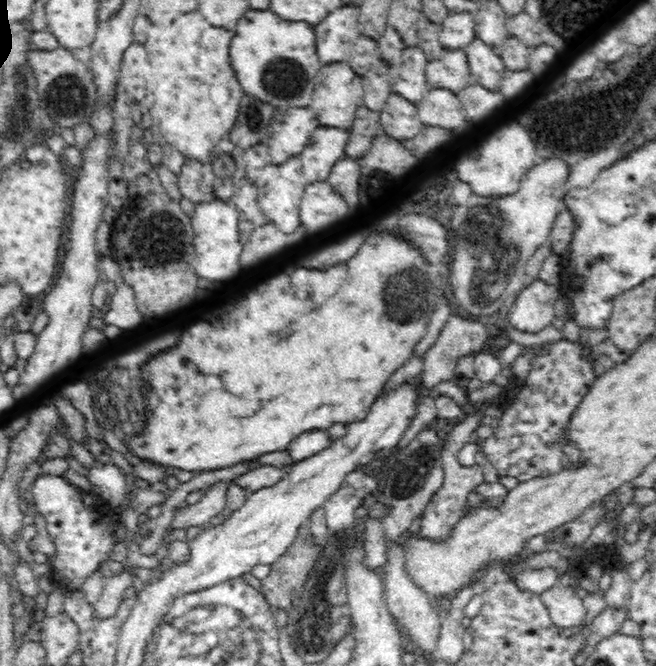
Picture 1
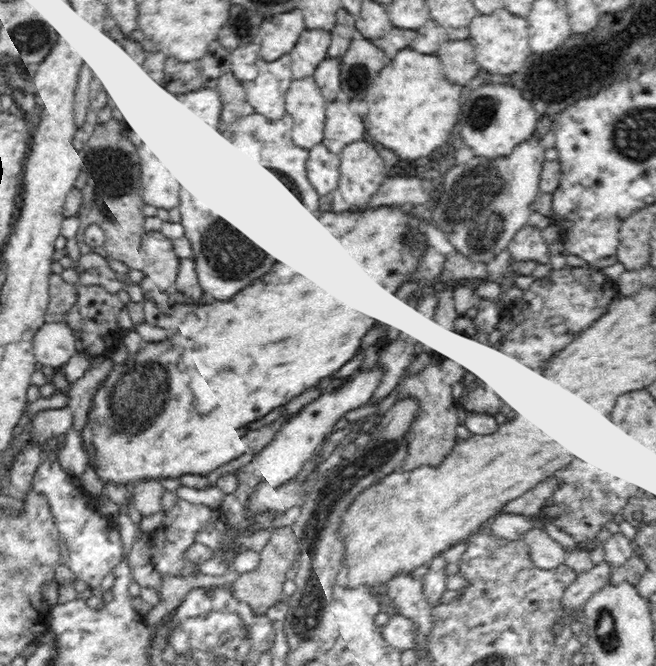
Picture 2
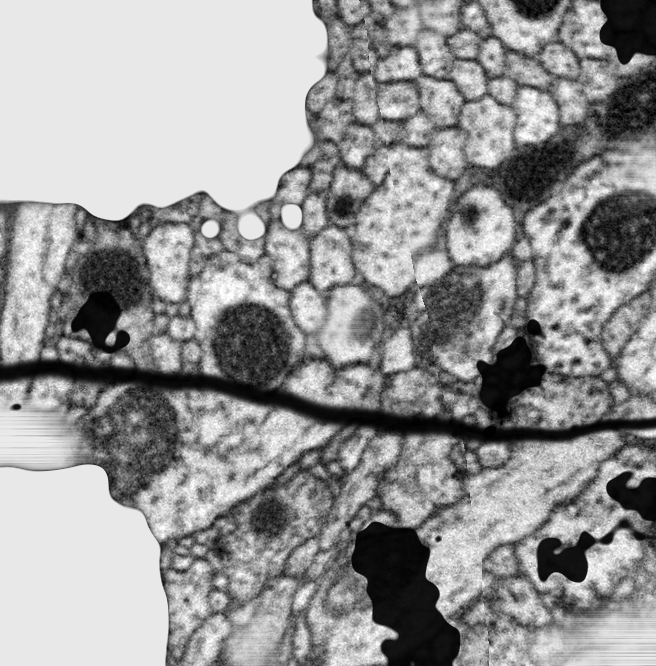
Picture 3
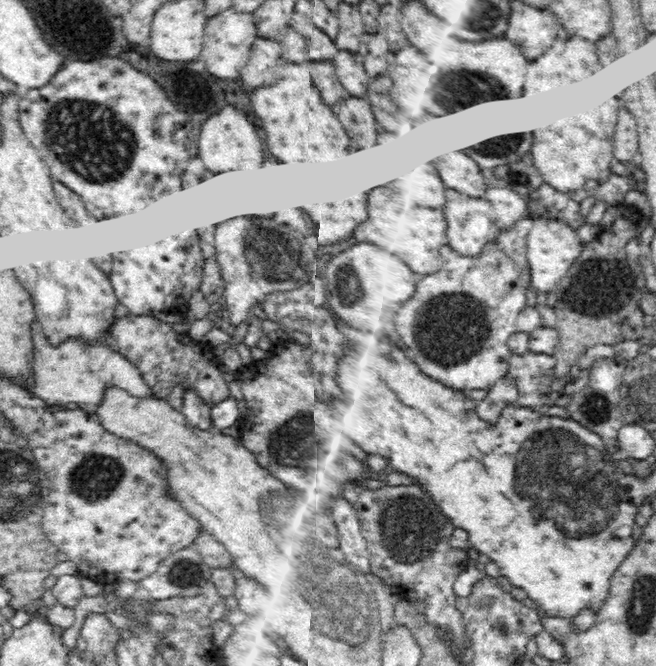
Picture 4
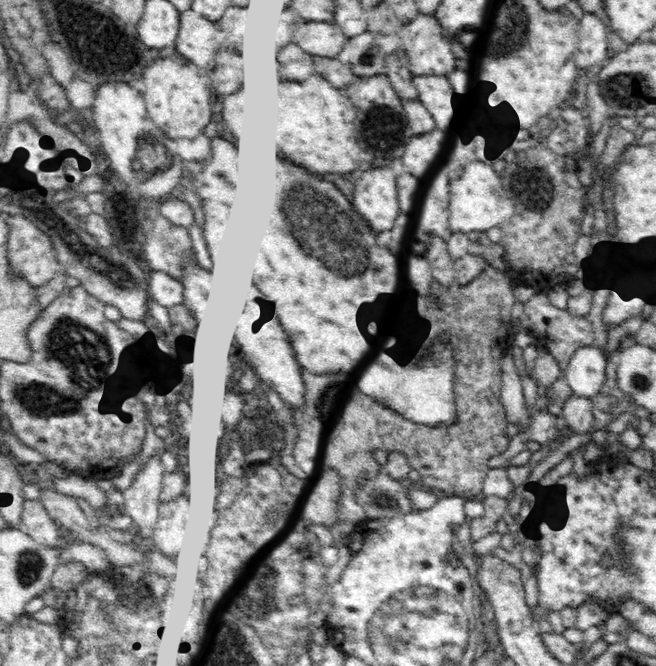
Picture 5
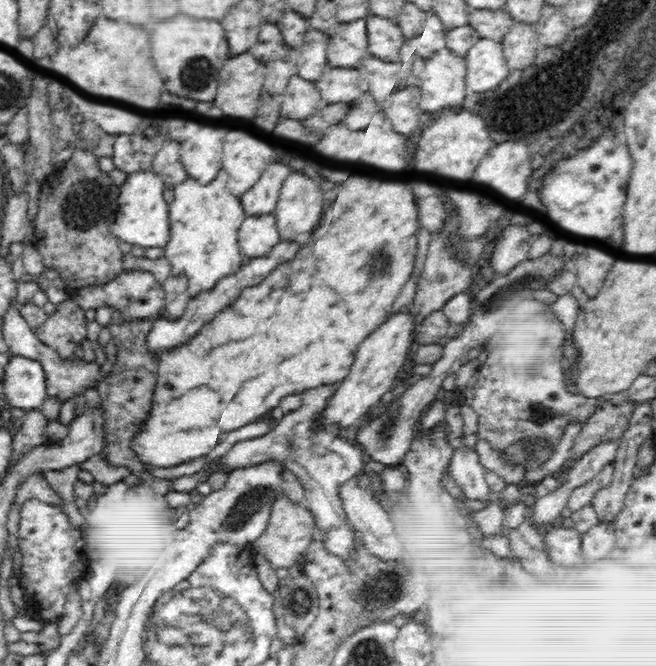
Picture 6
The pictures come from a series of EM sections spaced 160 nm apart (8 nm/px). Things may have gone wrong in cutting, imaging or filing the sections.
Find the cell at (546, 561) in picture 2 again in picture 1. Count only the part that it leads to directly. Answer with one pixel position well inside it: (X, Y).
(565, 607)

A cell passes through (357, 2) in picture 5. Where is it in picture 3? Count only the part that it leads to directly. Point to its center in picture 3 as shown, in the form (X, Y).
(365, 103)

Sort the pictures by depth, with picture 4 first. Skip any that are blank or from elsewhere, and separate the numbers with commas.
4, 3, 2, 1, 6, 5

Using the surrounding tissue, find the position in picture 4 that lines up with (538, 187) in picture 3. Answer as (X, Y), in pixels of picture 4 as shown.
(172, 90)

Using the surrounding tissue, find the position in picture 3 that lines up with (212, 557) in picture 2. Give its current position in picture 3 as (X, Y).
(218, 601)

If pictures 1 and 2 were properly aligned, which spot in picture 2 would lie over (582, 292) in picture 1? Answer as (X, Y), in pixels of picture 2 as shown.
(585, 220)

